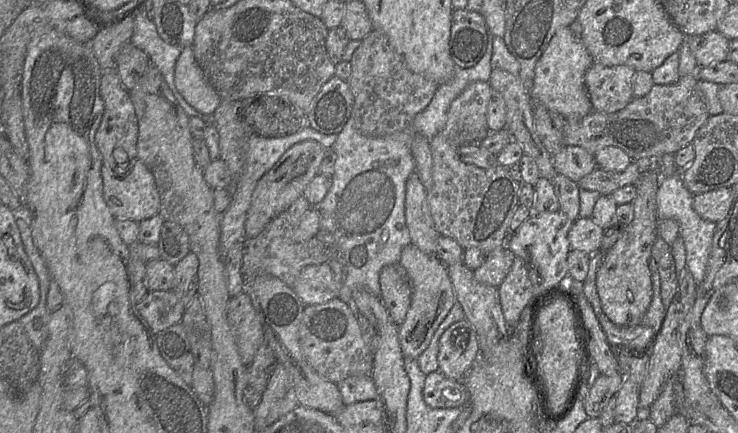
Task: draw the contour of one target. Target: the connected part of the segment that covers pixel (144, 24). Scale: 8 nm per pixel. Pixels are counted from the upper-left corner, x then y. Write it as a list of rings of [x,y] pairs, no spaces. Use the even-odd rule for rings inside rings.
[[[145,6],[140,8],[133,18],[134,29],[130,43],[149,56],[150,62],[160,71],[175,99],[189,117],[197,116],[207,124],[213,123],[212,115],[202,114],[193,108],[175,86],[175,63],[183,48],[167,44],[160,38],[154,22],[146,15]]]

